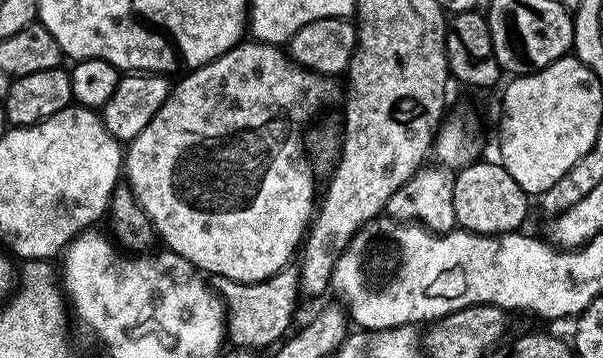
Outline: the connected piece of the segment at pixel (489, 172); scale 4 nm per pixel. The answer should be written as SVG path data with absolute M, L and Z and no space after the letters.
M478 160L462 170L456 171L455 184L455 216L457 226L470 234L492 234L500 236L520 231L529 214L530 195L512 178L500 161L484 162Z

